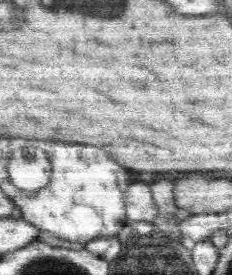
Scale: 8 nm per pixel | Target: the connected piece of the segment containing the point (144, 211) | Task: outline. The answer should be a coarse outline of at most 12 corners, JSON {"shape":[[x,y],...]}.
{"shape":[[141,181],[124,193],[126,216],[153,222],[159,208],[150,185]]}

